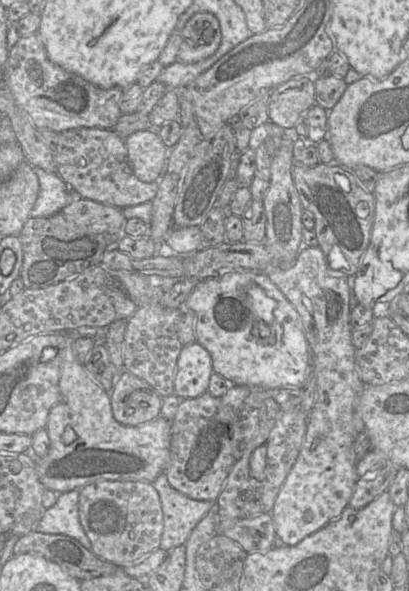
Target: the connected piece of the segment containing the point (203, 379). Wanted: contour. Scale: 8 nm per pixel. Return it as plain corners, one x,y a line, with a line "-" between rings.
198,342
183,346
177,360
174,394
196,398
208,391
213,373
210,353

